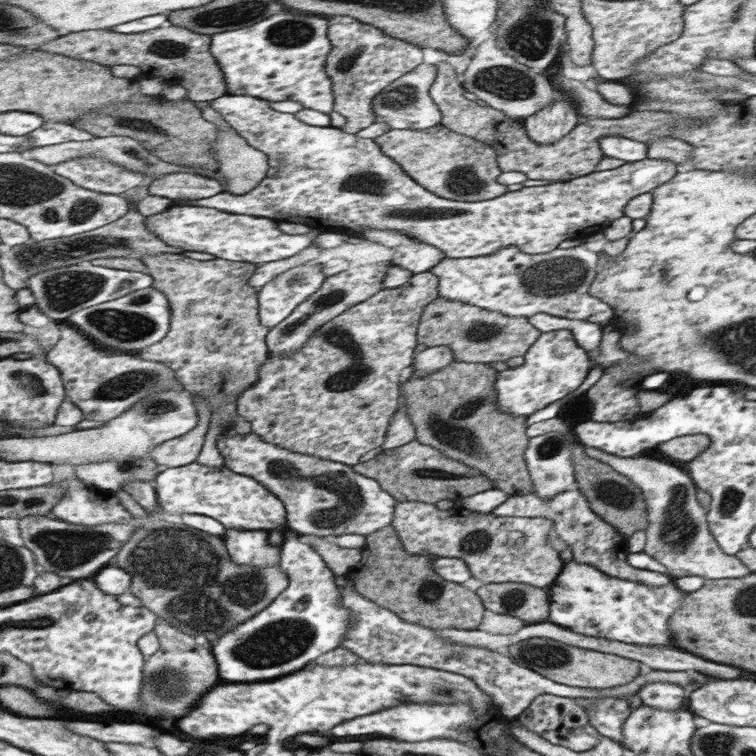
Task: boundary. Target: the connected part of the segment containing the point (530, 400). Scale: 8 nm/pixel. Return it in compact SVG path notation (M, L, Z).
M565 329L544 332L539 337L539 341L527 351L525 357L521 366L508 367L507 370L500 371L495 384L496 392L499 393L498 408L512 416L528 417L564 398L570 392L574 392L586 380L586 376L591 370L589 353L576 342L573 334Z

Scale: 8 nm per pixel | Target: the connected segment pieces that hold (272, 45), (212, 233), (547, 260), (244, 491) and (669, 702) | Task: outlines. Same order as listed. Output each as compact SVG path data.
M283 11L246 28L213 34L211 51L226 77L227 94L256 96L269 102L288 99L300 102L302 109L329 115L334 110L335 94L325 71L332 48L326 32L324 18Z
M179 204L148 217L148 224L151 225L152 232L156 232L170 246L192 252L208 252L216 258L232 262L260 265L298 254L302 249L308 248L320 232L326 231L326 228L314 228L308 234L291 235L279 228L279 222L268 217L239 215L215 208Z
M586 245L533 255L516 246L504 247L491 255L446 258L430 270L439 278L439 297L475 305L504 316L530 316L546 313L555 317L596 322L604 328L616 313L590 293L598 273L598 254Z
M196 461L183 467L164 468L156 485L162 509L150 511L153 520L168 520L168 516L176 514L203 514L219 520L227 529L263 530L277 535L288 528L282 500L254 478L236 474L224 465L206 466Z
M652 681L644 683L644 687L638 689L637 695L640 696L644 706L678 711L690 703L689 693L683 685L668 681Z

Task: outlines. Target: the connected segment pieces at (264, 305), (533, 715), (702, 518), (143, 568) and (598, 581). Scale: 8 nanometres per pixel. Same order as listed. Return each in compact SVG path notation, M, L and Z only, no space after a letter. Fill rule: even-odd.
M308 262L296 268L289 269L287 272L276 276L260 290L260 320L268 329L279 326L284 320L295 312L304 300L311 298L326 280L321 270L322 265L309 266Z
M552 694L540 695L522 715L518 715L513 721L518 722L530 732L542 736L544 740L548 740L548 743L560 746L573 754L587 752L600 743L601 734L588 720L588 713L572 698Z
M584 445L584 452L588 453L588 456L592 458L596 458L599 461L604 461L604 463L611 465L612 468L616 469L616 472L623 473L624 476L627 476L628 479L635 481L636 484L640 485L640 490L644 492L644 500L645 500L645 508L646 508L646 519L647 519L647 509L650 509L650 519L651 526L645 528L646 533L646 547L644 548L644 553L649 554L652 558L655 558L658 562L662 563L669 571L670 576L672 578L683 577L683 576L702 576L707 579L731 579L731 578L743 578L743 576L749 575L751 570L748 570L742 561L736 555L729 555L728 553L724 553L722 549L719 548L718 541L715 539L715 535L711 532L711 529L708 528L707 523L707 513L704 508L702 508L702 504L698 502L697 498L697 490L698 488L695 486L695 482L692 480L690 474L680 467L676 467L673 464L666 464L666 462L662 462L660 459L654 460L651 457L645 456L636 456L636 457L628 457L628 458L620 458L618 456L614 456L612 454L606 454L606 452L602 452L602 450L598 450L598 448L592 448L590 446Z
M171 524L171 528L140 525L115 564L133 574L135 582L131 591L142 600L144 607L151 608L189 635L200 635L212 643L232 627L269 609L274 599L290 586L291 578L279 564L258 569L234 566L221 537L192 527L174 528L176 524Z
M566 562L563 572L550 586L550 621L576 634L638 644L674 646L668 622L686 602L687 593L674 582L662 586L608 576L595 565Z

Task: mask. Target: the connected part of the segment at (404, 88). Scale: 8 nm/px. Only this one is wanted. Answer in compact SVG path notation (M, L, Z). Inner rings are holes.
M420 64L415 70L407 72L394 83L388 84L380 94L376 95L374 110L382 122L391 129L412 129L424 130L436 126L442 122L442 113L439 105L434 101L431 94L428 94L428 88L434 86L435 79L438 78L438 70L430 64Z

